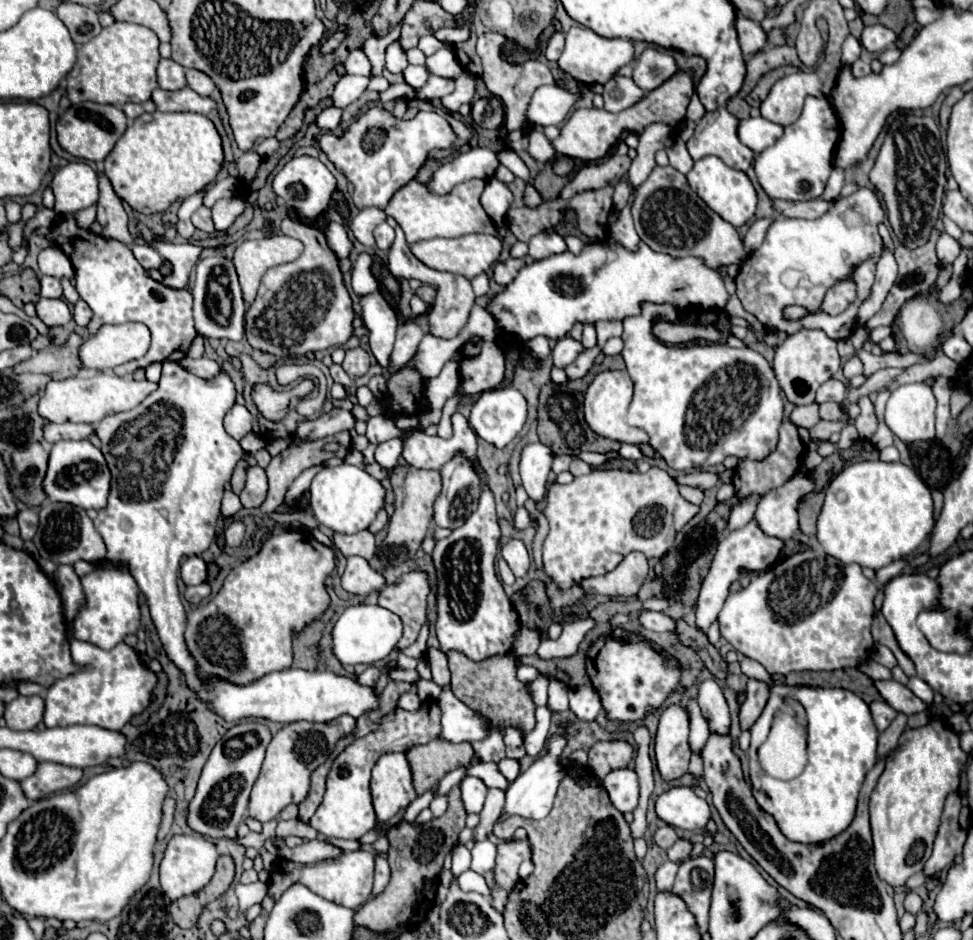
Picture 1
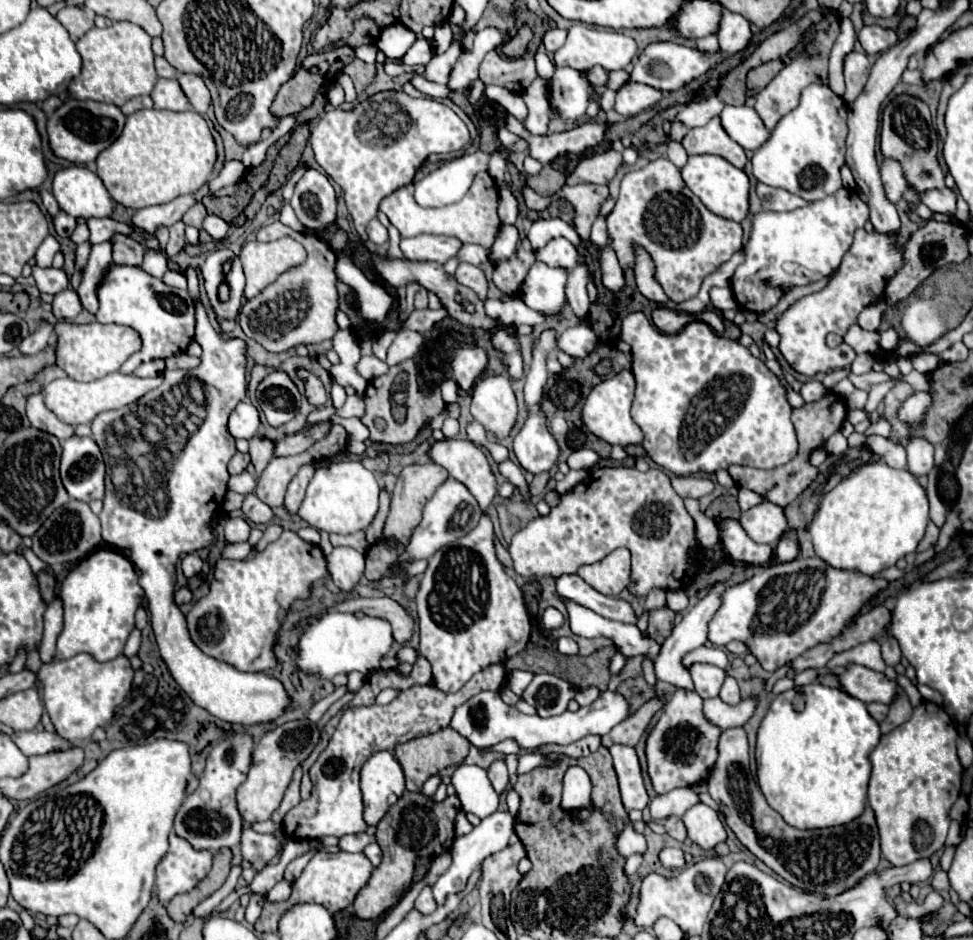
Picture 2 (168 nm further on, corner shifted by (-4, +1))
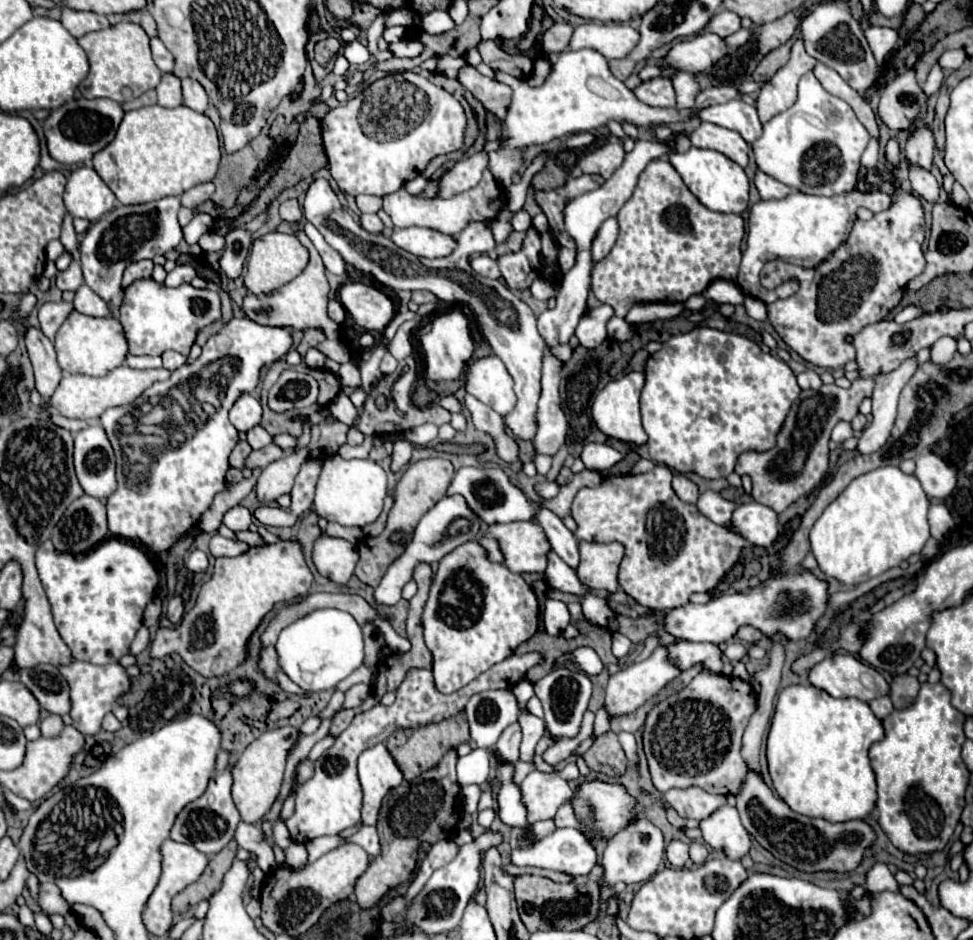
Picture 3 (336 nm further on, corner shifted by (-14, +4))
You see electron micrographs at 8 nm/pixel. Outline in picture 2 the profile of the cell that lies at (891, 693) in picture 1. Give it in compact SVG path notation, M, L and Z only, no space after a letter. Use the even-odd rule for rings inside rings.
M850 665L846 673L838 677L842 689L864 703L892 703L892 699L896 699L898 695L898 683L894 679L888 679L884 673L872 671L868 667Z

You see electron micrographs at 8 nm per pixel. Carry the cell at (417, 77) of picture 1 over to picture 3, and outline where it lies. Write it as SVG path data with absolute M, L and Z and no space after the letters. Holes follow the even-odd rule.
M474 66L462 68L458 80L466 90L472 92L476 100L482 102L486 112L492 112L498 118L506 116L506 108L510 106L510 98L512 98L512 88L508 84L478 74Z

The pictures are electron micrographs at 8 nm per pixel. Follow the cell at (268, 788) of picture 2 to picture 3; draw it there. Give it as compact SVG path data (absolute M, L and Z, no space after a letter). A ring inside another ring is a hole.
M292 726L268 730L260 734L252 744L246 746L246 750L236 758L234 766L230 768L232 772L232 800L240 812L242 822L256 824L276 802L276 796L280 792L280 784L284 778L284 768L286 768L286 758L290 746L298 740L298 730Z

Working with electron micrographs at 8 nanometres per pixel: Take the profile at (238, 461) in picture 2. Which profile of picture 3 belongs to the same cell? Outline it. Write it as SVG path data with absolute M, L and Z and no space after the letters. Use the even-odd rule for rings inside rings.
M240 440L240 442L234 446L232 454L230 454L230 466L234 466L234 468L242 468L242 460L244 460L250 452L252 452L250 444L246 444L246 440Z

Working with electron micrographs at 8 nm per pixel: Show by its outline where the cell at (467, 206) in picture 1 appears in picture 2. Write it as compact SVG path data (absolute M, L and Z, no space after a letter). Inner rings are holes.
M480 173L476 175L472 187L468 189L468 193L452 205L444 205L444 207L434 207L434 209L426 209L420 207L414 201L414 185L404 185L400 189L396 189L392 195L388 195L382 203L380 203L380 211L384 211L390 219L390 223L400 231L402 237L416 237L422 233L430 233L430 235L448 235L448 237L456 237L462 243L474 243L480 247L492 247L502 223L496 215L496 201L498 201L498 185L496 181L488 175L488 173Z

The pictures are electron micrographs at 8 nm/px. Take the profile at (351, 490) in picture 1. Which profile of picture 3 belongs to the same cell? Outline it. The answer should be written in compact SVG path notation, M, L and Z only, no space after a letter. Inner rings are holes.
M338 454L324 460L322 474L316 486L314 510L330 522L342 526L366 526L374 522L386 498L386 472L372 460L344 460Z

